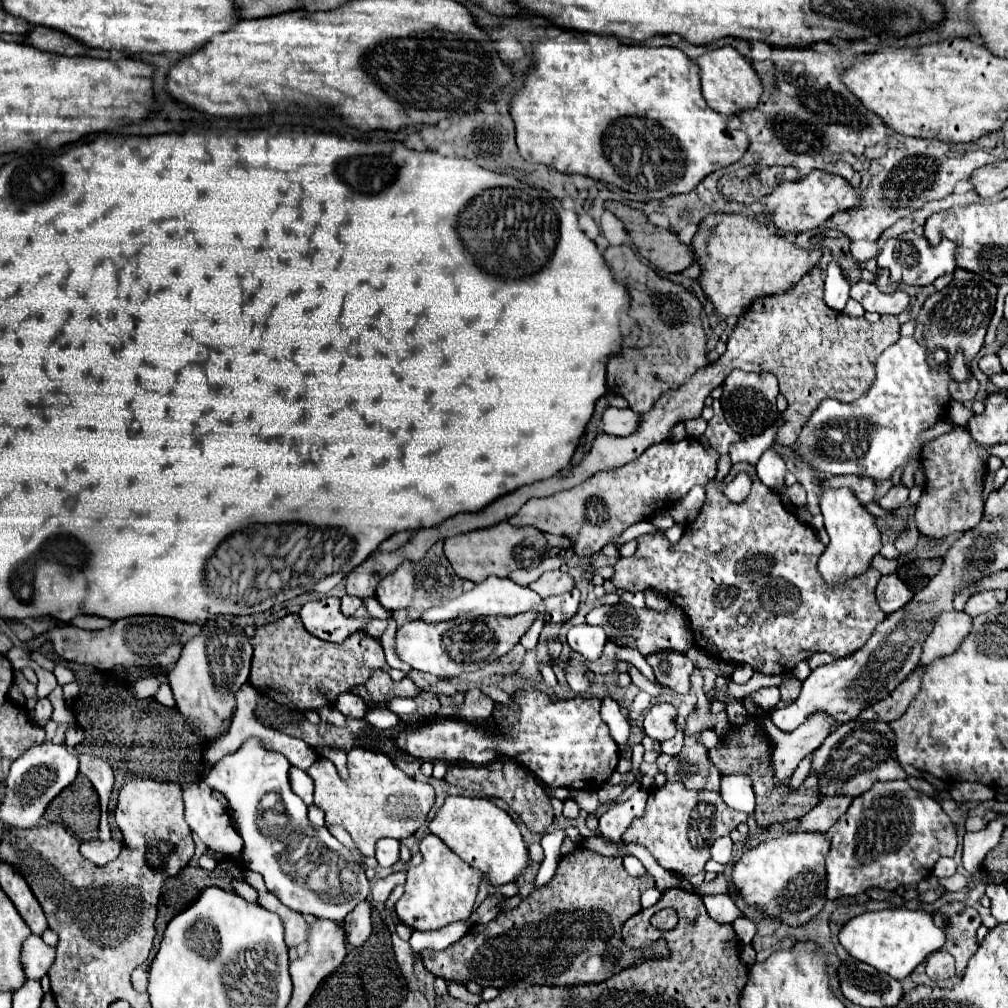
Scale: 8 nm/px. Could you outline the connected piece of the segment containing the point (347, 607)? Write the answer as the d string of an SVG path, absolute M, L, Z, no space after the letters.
M344 595L342 597L342 613L344 615L354 615L354 611L362 605L360 597L352 597L352 595Z

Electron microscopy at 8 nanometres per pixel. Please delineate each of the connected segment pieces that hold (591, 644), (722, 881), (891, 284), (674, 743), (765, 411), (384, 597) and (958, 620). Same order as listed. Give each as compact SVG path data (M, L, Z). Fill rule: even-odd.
M588 623L574 625L568 631L570 649L582 653L590 661L594 661L602 655L606 641L608 641L606 633L600 627L594 627L594 625L588 625Z
M720 873L714 881L710 881L710 883L704 881L702 885L698 885L696 891L700 891L700 893L726 893L726 891L728 891L728 881L726 881L726 877Z
M874 267L872 271L874 271L874 273L876 273L876 277L878 277L878 279L876 279L876 285L878 285L878 289L880 289L880 291L884 291L884 293L892 293L892 291L896 291L896 289L898 289L898 285L900 285L900 283L896 283L896 281L892 281L892 279L890 279L888 269L876 269L876 267Z
M678 731L672 739L660 743L662 753L666 753L666 755L676 755L676 753L682 749L682 739L684 739L684 735L682 735L682 731Z
M736 369L726 377L722 385L720 403L728 425L740 437L750 437L750 435L764 433L768 427L772 427L778 421L776 397L778 397L778 381L772 373L746 373Z
M402 563L394 573L384 577L376 589L376 599L390 611L410 605L414 593L412 563Z
M964 611L942 613L936 619L932 633L924 641L922 663L928 665L934 659L952 655L970 633L972 633L972 617L968 617Z

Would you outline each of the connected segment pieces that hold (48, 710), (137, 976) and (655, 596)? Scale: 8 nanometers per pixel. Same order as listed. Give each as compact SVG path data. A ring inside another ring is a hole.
M47 698L40 699L40 701L36 703L34 711L32 711L32 719L34 719L34 723L38 725L40 721L50 719L50 715L52 715L52 703L50 703Z
M142 965L132 973L132 985L136 991L146 991L146 987L148 987L146 983L148 983L148 967Z
M648 589L643 592L645 596L646 606L654 611L665 611L670 605L670 601L658 591Z

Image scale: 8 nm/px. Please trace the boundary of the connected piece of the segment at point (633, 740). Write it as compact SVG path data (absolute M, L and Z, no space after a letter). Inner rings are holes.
M631 724L630 726L631 726L630 730L631 732L628 743L624 746L619 747L619 751L621 754L624 753L626 750L630 749L631 747L633 747L634 745L641 743L644 737L644 731L640 730L639 727L637 728L637 726L633 724Z

